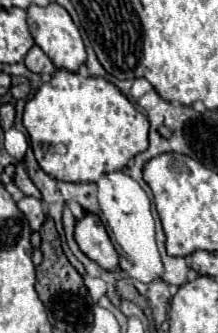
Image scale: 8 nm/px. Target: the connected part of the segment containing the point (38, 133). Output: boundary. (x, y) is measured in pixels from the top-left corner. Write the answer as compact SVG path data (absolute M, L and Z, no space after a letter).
M59 69L51 81L43 83L33 99L27 101L23 113L23 125L29 133L33 153L51 177L71 183L95 183L101 175L121 171L135 155L147 149L149 121L143 113L135 111L131 101L103 77L81 77L79 73L67 73Z

